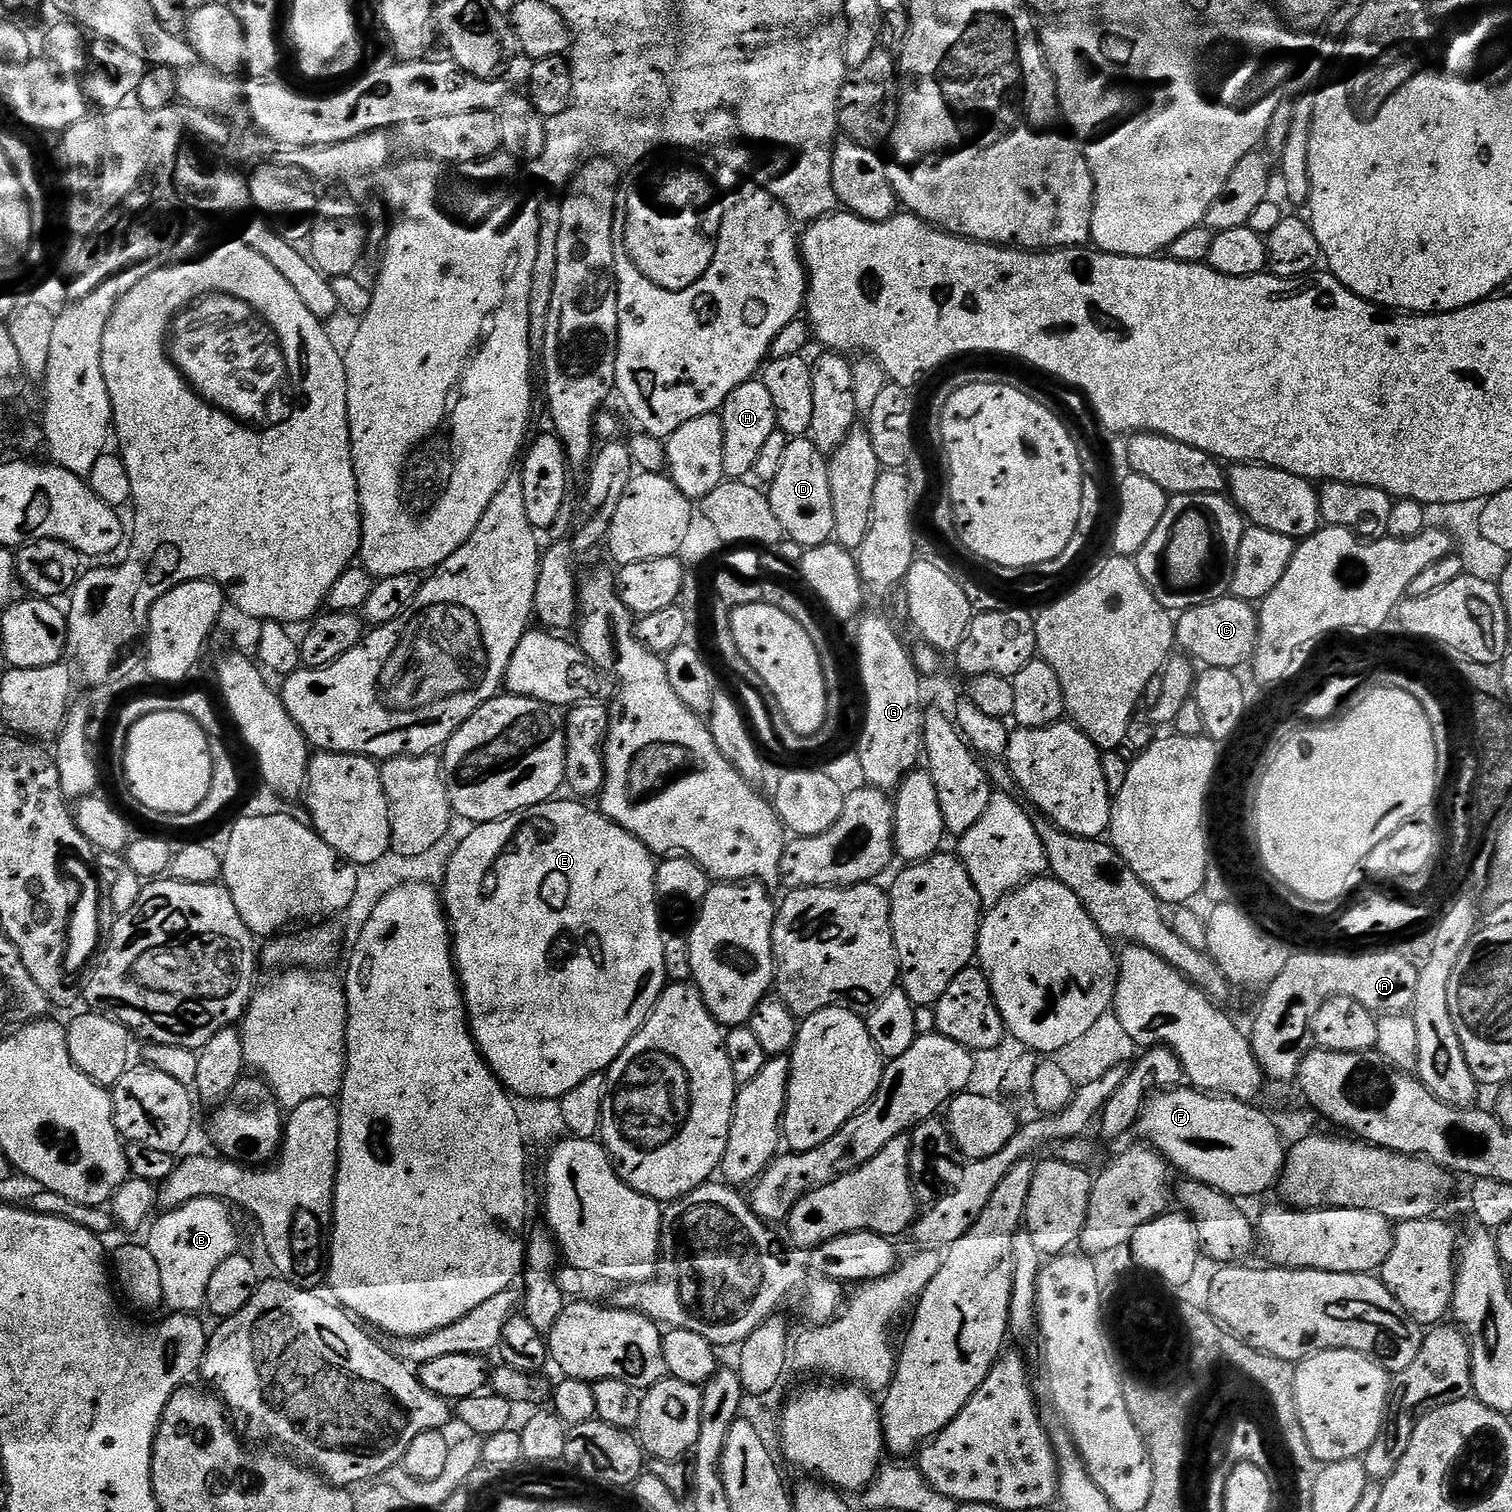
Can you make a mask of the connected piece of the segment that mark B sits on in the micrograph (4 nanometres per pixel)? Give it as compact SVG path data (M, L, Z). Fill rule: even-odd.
M206 1196L169 1209L149 1227L146 1247L161 1271L165 1307L176 1314L194 1314L205 1307L206 1286L226 1257L241 1249L240 1236L225 1201Z

